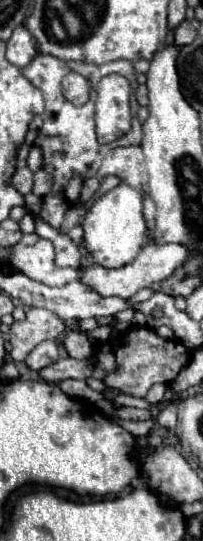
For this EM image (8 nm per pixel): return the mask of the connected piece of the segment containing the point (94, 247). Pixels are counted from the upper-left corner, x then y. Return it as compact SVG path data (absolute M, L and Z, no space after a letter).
M120 183L112 191L104 193L88 209L82 227L84 227L84 245L88 253L92 255L94 263L108 267L108 269L128 265L138 255L142 245L146 243L146 223L142 217L142 195L134 187Z

